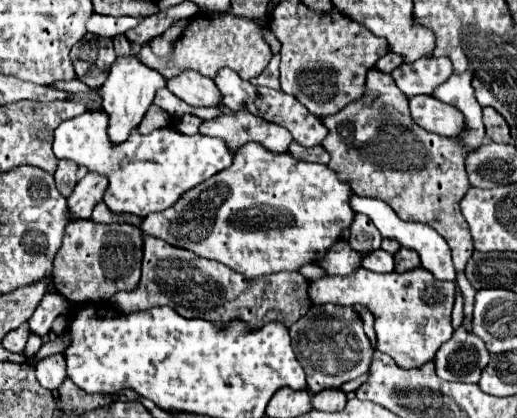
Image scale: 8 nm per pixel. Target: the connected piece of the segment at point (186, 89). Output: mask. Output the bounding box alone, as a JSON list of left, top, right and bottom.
[168,71,222,107]

